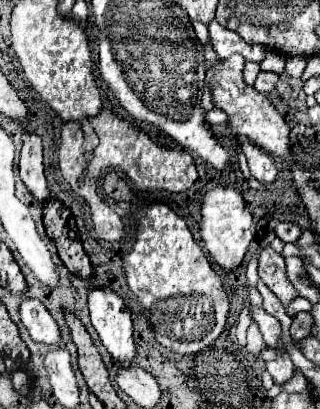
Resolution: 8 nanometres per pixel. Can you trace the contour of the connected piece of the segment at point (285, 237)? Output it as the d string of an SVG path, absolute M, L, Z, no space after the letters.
M287 220L287 222L279 222L277 228L275 228L275 234L283 240L283 242L295 242L301 234L301 228L297 222L293 220Z

